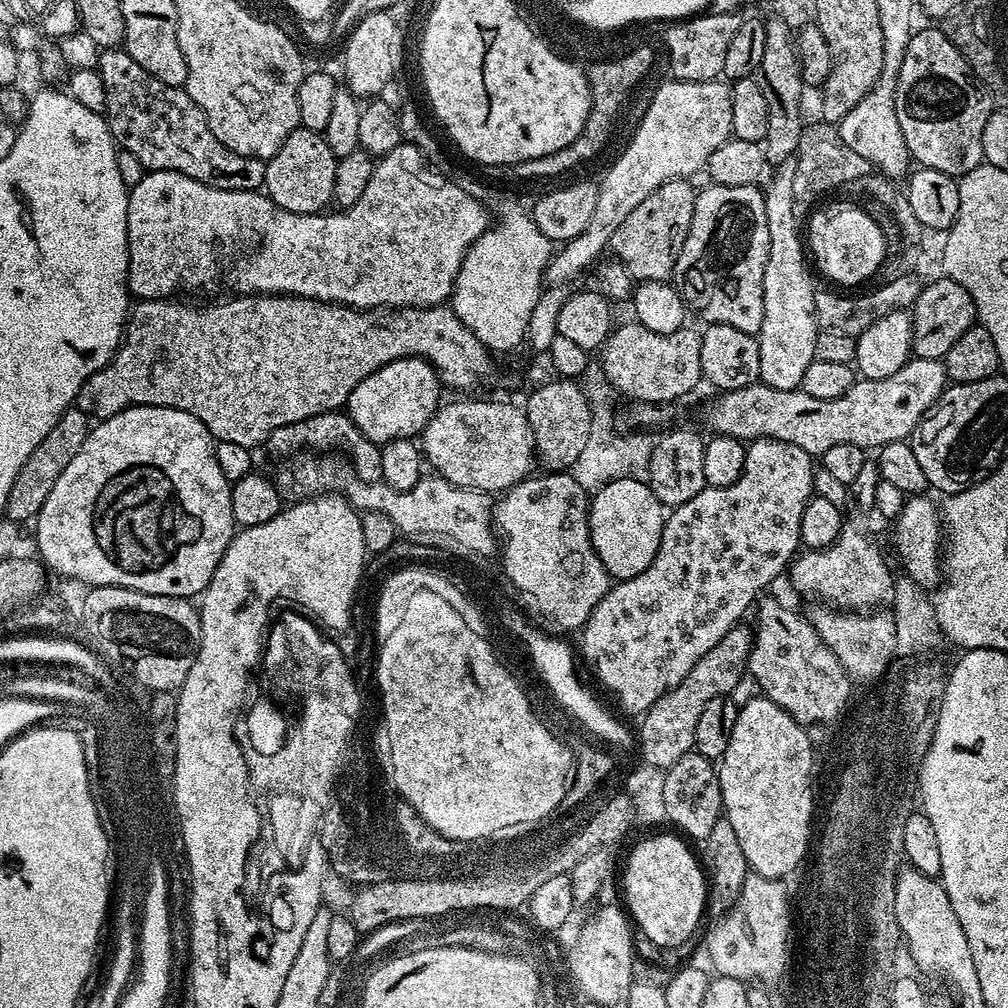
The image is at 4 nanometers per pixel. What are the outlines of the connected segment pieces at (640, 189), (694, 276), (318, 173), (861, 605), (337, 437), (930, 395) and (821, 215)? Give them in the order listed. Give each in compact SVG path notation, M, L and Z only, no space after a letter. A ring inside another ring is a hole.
M672 78L669 81L669 84L662 85L653 94L652 101L649 102L648 109L645 110L644 117L641 118L640 125L632 136L632 141L624 148L624 153L609 166L608 173L599 178L594 214L591 215L590 222L586 223L586 228L577 237L565 243L549 260L544 270L544 280L549 285L571 285L571 280L588 266L590 268L600 258L598 256L603 250L605 252L611 245L614 230L618 230L618 226L626 222L626 214L630 214L630 210L634 210L638 202L645 200L646 194L654 194L654 190L658 190L662 182L683 180L694 171L703 169L710 156L732 136L732 115L730 114L732 89L723 79L690 82Z
M711 184L696 197L694 218L686 234L686 242L678 254L678 262L672 271L672 280L685 305L692 308L708 324L734 326L753 334L759 333L764 313L764 271L770 246L770 230L766 230L766 202L763 191L756 184Z
M298 127L278 146L278 154L266 161L263 191L284 212L299 216L323 213L332 201L337 159L321 133Z
M849 515L845 519L838 538L829 548L801 551L790 565L790 576L791 572L792 584L802 595L813 596L816 602L823 602L825 605L840 610L876 610L887 605L892 598L894 573L892 574L888 569L888 564L884 561L879 546L872 541L872 536L868 533L868 520L864 516Z
M343 411L323 412L317 416L306 418L302 422L290 422L290 426L278 426L278 430L270 433L266 441L269 448L276 456L292 456L303 453L305 450L335 450L350 465L355 479L362 482L382 481L382 454L381 445L376 444ZM303 448L308 448L304 449ZM324 448L324 449L316 449ZM295 452L300 452L296 453Z
M910 358L890 378L873 380L857 379L855 384L842 394L842 398L810 398L810 394L797 389L778 390L763 382L757 382L729 392L720 392L717 400L708 408L708 424L713 433L732 436L741 442L754 440L777 440L790 442L806 450L813 458L823 457L826 450L834 446L858 446L865 450L878 450L883 444L908 440L918 426L918 422L928 413L936 399L946 387L944 365L939 360L918 360Z
M844 200L819 208L807 217L806 244L821 274L836 284L860 284L870 279L879 270L888 252L888 244L884 241L884 232L879 222L866 209L856 204L847 204Z

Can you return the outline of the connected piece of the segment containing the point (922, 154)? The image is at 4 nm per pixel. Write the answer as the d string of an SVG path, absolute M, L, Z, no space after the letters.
M939 27L924 28L921 32L919 29L913 35L906 50L906 58L902 58L902 70L898 74L896 109L898 126L902 126L902 138L906 138L909 157L919 167L942 170L942 174L959 178L974 170L984 160L982 134L994 111L992 97L985 87L977 83L966 58L962 58L960 51L950 43Z

